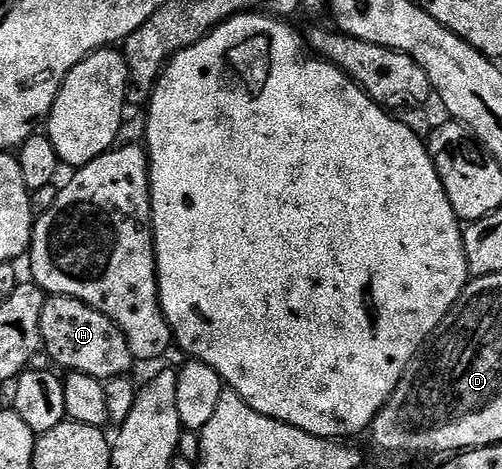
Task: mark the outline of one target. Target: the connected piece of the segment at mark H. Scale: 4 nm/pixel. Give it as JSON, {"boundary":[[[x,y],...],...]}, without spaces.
{"boundary":[[[47,296],[41,310],[41,338],[52,362],[67,372],[84,372],[106,382],[132,371],[131,347],[122,330],[105,314],[72,296]]]}

